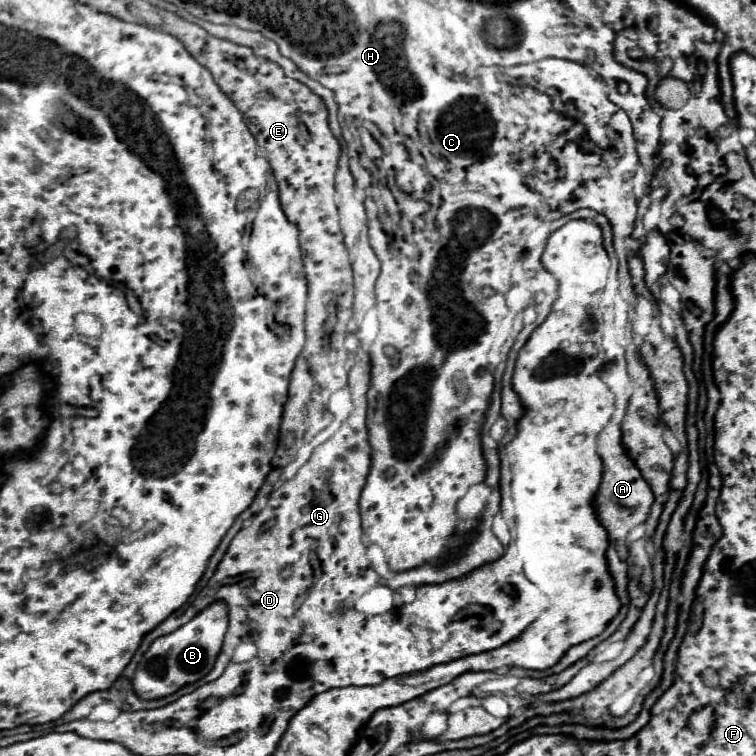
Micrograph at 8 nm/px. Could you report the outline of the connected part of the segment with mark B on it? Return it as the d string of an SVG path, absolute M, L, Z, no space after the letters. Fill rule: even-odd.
M215 601L177 631L155 639L149 651L143 655L141 663L137 665L133 677L135 693L141 699L159 699L175 693L179 687L187 683L195 683L201 677L205 677L213 669L213 663L223 647L227 625L229 625L229 609L223 601Z

